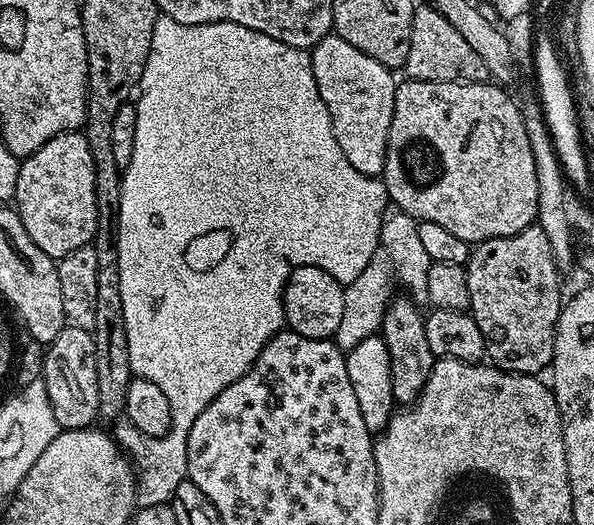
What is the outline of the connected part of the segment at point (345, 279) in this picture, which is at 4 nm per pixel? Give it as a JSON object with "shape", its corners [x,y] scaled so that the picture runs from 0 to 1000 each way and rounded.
{"shape":[[[264,32],[259,69],[253,76],[253,107],[236,147],[226,200],[226,297],[219,297],[219,312],[205,324],[202,417],[195,429],[199,549],[205,556],[205,602],[212,617],[222,710],[227,718],[253,724],[266,731],[266,739],[273,739],[279,762],[286,762],[290,804],[279,830],[246,830],[227,815],[215,789],[205,787],[189,800],[192,811],[185,815],[185,825],[190,842],[227,891],[227,958],[234,966],[253,966],[283,956],[300,922],[315,912],[320,815],[327,800],[340,792],[347,770],[354,770],[354,762],[360,762],[367,747],[407,718],[434,686],[444,657],[480,627],[478,543],[488,518],[495,518],[495,510],[503,507],[534,507],[556,518],[556,526],[562,526],[562,533],[574,541],[594,537],[633,484],[633,470],[640,467],[643,404],[655,392],[657,379],[653,360],[638,337],[625,339],[603,328],[603,320],[594,320],[589,305],[582,305],[576,282],[569,282],[559,223],[549,198],[542,198],[542,183],[529,152],[524,101],[495,91],[475,76],[461,76],[461,69],[448,69],[448,61],[428,61],[428,53],[414,53],[392,42],[300,46],[300,38],[291,34]]]}

